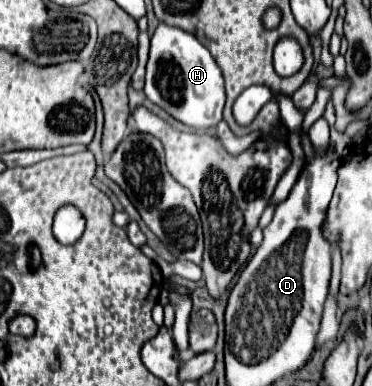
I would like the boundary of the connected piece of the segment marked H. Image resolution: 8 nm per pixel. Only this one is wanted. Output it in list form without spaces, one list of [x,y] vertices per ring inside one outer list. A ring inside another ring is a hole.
[[[159,23],[151,37],[145,95],[151,103],[165,109],[177,121],[197,131],[205,131],[217,127],[221,121],[225,105],[225,81],[211,53],[191,33]]]

